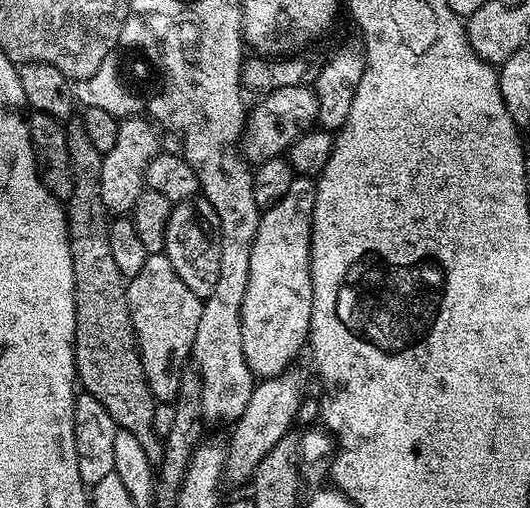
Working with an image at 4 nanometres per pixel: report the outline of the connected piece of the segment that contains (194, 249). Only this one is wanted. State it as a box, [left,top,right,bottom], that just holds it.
[163,196,221,299]

